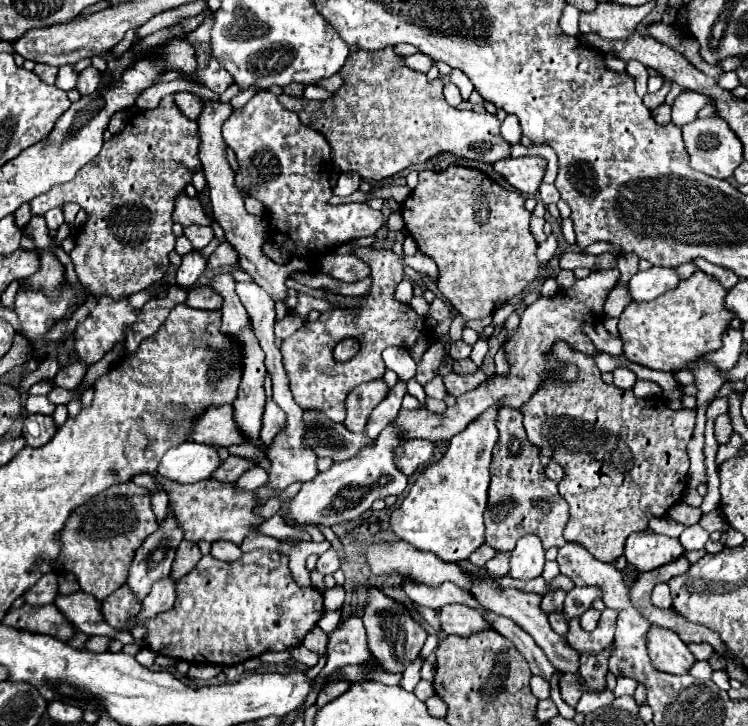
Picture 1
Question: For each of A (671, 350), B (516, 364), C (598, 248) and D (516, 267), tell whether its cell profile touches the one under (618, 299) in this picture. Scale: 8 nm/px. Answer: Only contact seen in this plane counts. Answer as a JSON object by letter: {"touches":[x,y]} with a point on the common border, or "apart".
{"A":{"touches":[623,309]},"B":{"touches":[606,297]},"C":"apart","D":"apart"}

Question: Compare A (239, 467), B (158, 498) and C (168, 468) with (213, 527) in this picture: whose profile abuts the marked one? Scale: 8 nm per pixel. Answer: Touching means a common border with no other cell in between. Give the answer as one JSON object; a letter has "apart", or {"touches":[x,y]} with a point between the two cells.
{"A":{"touches":[220,481]},"B":{"touches":[167,496]},"C":{"touches":[177,482]}}

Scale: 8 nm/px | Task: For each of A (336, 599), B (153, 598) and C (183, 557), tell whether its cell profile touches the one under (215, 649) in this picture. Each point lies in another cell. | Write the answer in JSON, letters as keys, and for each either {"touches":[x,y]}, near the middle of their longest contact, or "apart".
{"A":{"touches":[323,601]},"B":{"touches":[175,596]},"C":{"touches":[190,569]}}

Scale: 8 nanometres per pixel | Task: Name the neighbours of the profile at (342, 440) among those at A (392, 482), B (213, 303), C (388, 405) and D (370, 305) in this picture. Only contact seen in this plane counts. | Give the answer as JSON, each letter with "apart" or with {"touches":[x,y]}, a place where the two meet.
{"A":{"touches":[356,453]},"B":"apart","C":{"touches":[369,435]},"D":{"touches":[323,414]}}

